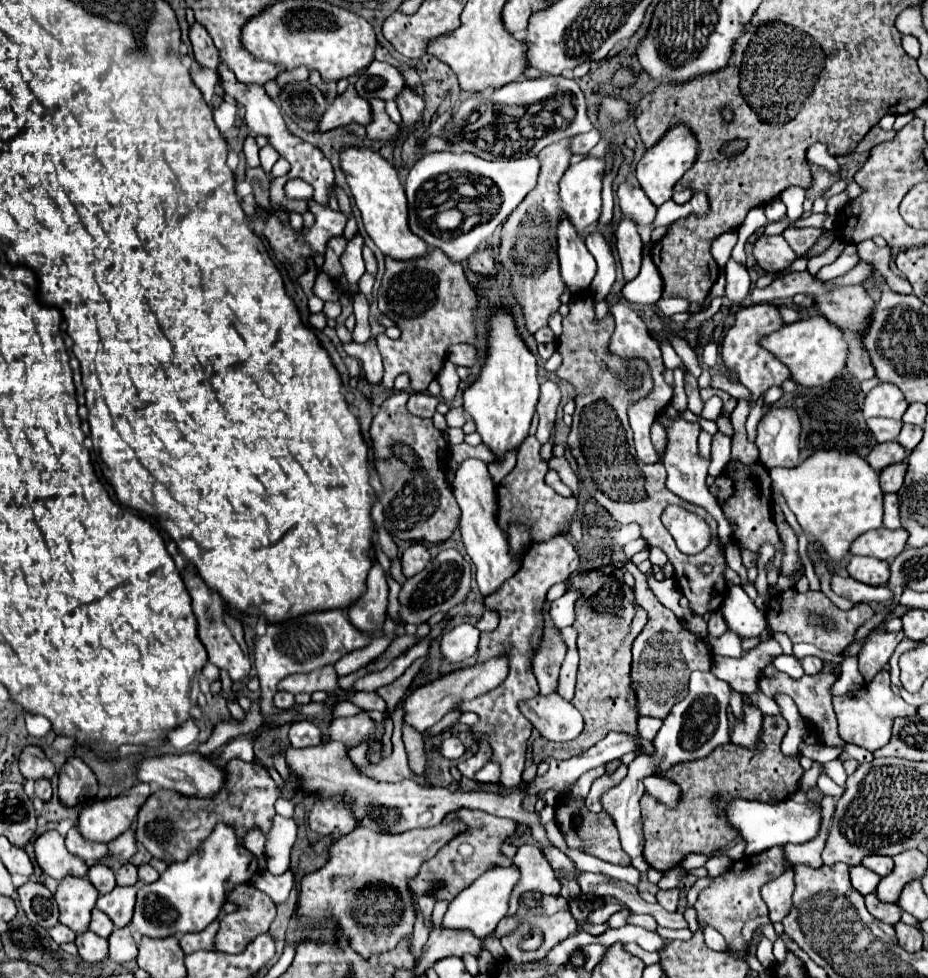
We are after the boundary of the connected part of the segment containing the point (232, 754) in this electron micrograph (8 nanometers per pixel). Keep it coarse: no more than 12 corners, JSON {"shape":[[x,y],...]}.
{"shape":[[241,736],[223,748],[215,764],[225,766],[231,758],[251,762],[251,736]]}

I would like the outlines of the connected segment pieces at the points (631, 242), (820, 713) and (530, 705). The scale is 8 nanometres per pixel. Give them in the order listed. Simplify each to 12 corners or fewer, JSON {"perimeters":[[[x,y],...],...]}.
{"perimeters":[[[629,218],[615,228],[615,250],[631,282],[641,268],[641,238]],[[841,664],[793,680],[761,676],[765,696],[791,696],[825,746],[845,746],[837,734],[831,690]],[[559,694],[519,708],[547,740],[569,742],[583,716]]]}

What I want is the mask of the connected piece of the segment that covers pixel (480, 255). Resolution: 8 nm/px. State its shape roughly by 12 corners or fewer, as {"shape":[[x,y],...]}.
{"shape":[[481,246],[469,258],[471,270],[493,274],[495,252],[491,246]]}

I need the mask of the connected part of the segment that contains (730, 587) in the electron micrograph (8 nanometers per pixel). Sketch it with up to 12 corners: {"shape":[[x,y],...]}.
{"shape":[[727,582],[721,614],[727,628],[743,640],[767,626],[745,590]]}

